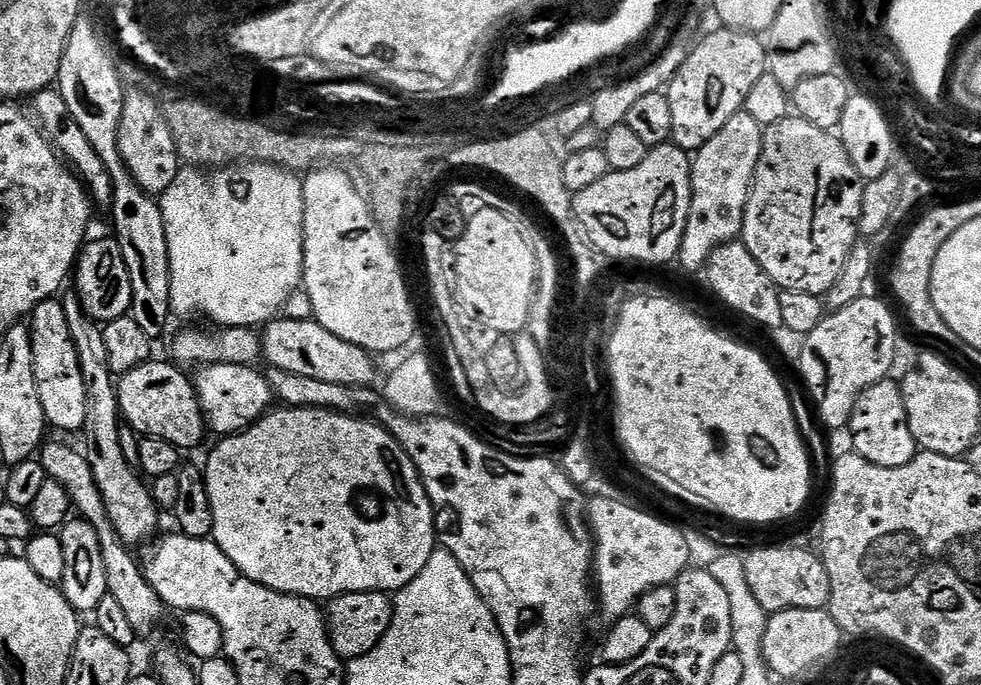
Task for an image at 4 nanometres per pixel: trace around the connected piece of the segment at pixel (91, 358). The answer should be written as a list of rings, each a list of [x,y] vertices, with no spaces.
[[[69,294],[68,297],[63,297],[62,303],[66,322],[70,328],[70,338],[76,347],[82,382],[86,386],[86,422],[82,429],[84,457],[94,474],[94,482],[98,482],[106,514],[114,524],[114,530],[120,541],[129,546],[140,544],[143,540],[151,541],[157,535],[156,523],[159,522],[161,513],[156,507],[156,501],[152,499],[149,485],[141,479],[137,469],[126,462],[122,454],[120,441],[122,420],[116,397],[114,374],[110,370],[110,362],[106,362],[104,333],[101,325],[84,311],[75,295]]]

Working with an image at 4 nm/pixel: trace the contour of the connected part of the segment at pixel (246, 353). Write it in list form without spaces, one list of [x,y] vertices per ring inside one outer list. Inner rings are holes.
[[[241,162],[235,166],[225,166],[217,168],[215,170],[201,170],[195,166],[185,167],[179,174],[174,178],[174,182],[166,189],[161,192],[158,197],[158,203],[160,205],[160,221],[164,223],[164,241],[168,244],[168,261],[170,262],[170,302],[172,303],[172,311],[178,317],[180,316],[192,316],[195,312],[201,312],[208,320],[213,320],[216,324],[233,324],[236,328],[224,328],[221,332],[180,332],[176,336],[176,341],[172,344],[172,356],[171,359],[175,361],[177,365],[185,366],[184,364],[196,364],[195,366],[203,366],[206,364],[247,364],[249,366],[255,365],[262,356],[262,340],[259,335],[256,336],[251,332],[250,329],[244,328],[247,324],[257,324],[257,326],[263,326],[268,323],[269,320],[273,319],[285,307],[287,300],[292,294],[301,287],[304,278],[304,185],[301,177],[294,172],[287,172],[284,168],[279,168],[273,164],[265,164],[263,162]]]

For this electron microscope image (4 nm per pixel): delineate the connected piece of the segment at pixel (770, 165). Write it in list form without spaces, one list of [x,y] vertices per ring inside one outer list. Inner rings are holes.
[[[789,114],[786,118],[782,118],[782,122],[774,122],[764,128],[762,150],[752,175],[752,189],[748,192],[744,221],[740,227],[742,242],[746,246],[746,250],[750,250],[754,262],[758,262],[758,266],[762,266],[764,273],[776,283],[777,288],[786,292],[798,290],[802,294],[814,294],[815,296],[823,297],[824,293],[830,290],[830,286],[834,286],[834,282],[838,282],[838,278],[846,266],[846,258],[852,253],[852,249],[858,243],[864,186],[865,181],[860,178],[858,170],[855,169],[854,164],[847,156],[847,152],[843,148],[843,143],[838,135],[833,134],[829,129],[819,128],[810,122],[806,122],[801,116]]]

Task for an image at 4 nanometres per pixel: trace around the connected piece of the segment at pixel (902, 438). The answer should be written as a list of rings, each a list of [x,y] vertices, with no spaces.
[[[892,378],[879,380],[877,384],[870,386],[863,392],[852,411],[852,423],[850,425],[850,433],[852,432],[851,447],[859,456],[874,462],[878,466],[890,466],[891,468],[906,466],[906,462],[913,460],[918,451],[914,434],[910,434],[904,399],[900,394],[900,384],[894,380]]]

